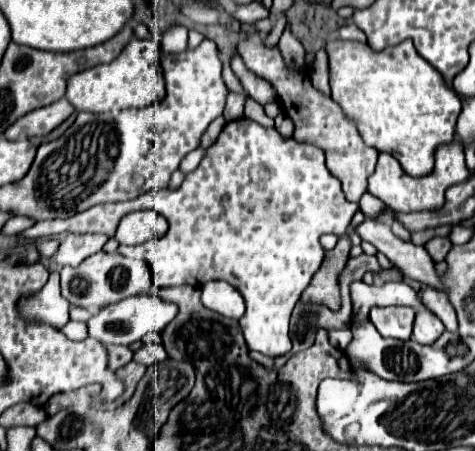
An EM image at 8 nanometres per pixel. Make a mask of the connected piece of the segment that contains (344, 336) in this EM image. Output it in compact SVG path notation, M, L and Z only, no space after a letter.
M328 329L328 337L330 337L332 347L344 351L352 341L352 331L350 329Z

